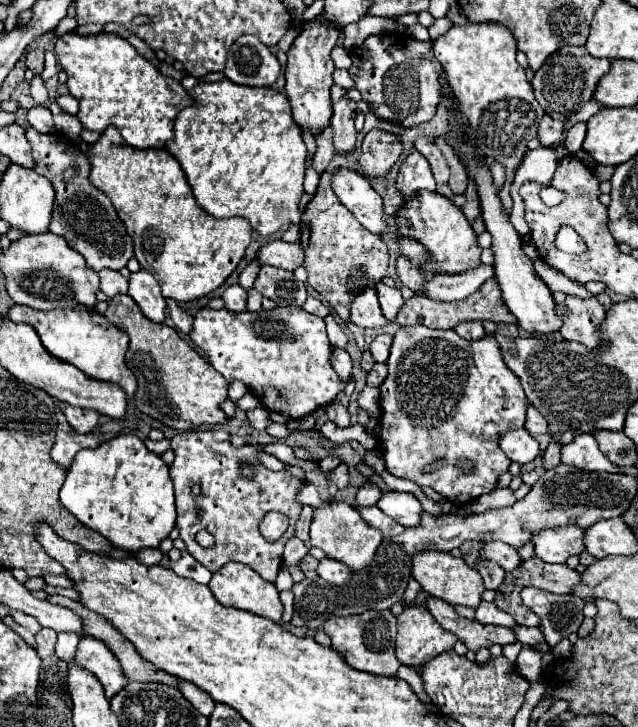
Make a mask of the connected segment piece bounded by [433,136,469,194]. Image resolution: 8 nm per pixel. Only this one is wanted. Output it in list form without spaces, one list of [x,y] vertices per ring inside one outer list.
[[[439,136],[433,140],[437,144],[437,148],[443,152],[443,156],[447,158],[449,162],[449,168],[451,168],[451,178],[449,178],[449,188],[453,190],[453,194],[465,194],[465,188],[467,188],[467,168],[465,164],[461,162],[461,158],[455,154],[455,150],[447,144],[445,136]]]

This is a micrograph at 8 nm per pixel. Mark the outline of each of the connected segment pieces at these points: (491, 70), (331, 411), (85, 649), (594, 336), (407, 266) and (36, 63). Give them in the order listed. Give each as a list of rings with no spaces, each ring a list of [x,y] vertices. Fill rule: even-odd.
[[[503,24],[451,26],[447,34],[433,42],[433,52],[445,68],[461,114],[469,122],[473,144],[481,154],[505,166],[505,184],[511,188],[527,142],[537,136],[537,126],[545,114],[533,96],[525,70],[515,60],[517,42],[513,34]]]
[[[333,400],[331,404],[327,404],[325,412],[327,412],[327,418],[331,422],[335,422],[339,428],[347,428],[349,426],[349,412],[347,412],[347,408],[341,402]]]
[[[83,636],[77,646],[77,654],[75,654],[73,662],[87,668],[89,672],[93,672],[99,678],[99,682],[105,688],[107,700],[111,700],[129,682],[117,662],[115,654],[97,638]]]
[[[567,296],[563,304],[555,306],[559,318],[563,320],[561,336],[571,342],[579,342],[589,350],[599,350],[603,340],[599,336],[599,328],[605,322],[605,310],[597,302],[597,298],[579,300],[575,296]]]
[[[403,256],[397,260],[397,276],[399,280],[411,288],[413,292],[421,292],[425,288],[425,276],[421,270],[417,270],[417,266],[413,266],[409,260],[405,260]]]
[[[31,50],[25,56],[25,64],[33,74],[41,74],[43,72],[43,50]]]

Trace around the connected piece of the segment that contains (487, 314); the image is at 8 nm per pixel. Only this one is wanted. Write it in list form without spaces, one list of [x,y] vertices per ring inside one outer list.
[[[489,278],[489,282],[485,282],[485,286],[481,286],[481,290],[473,292],[469,298],[465,300],[455,300],[455,302],[441,302],[441,300],[433,300],[427,298],[425,294],[413,294],[403,308],[397,314],[397,324],[399,326],[415,326],[415,324],[423,324],[429,328],[455,328],[457,324],[465,322],[465,320],[491,320],[491,322],[515,322],[513,314],[509,312],[509,308],[505,306],[503,298],[501,298],[501,290],[497,286],[495,278]]]

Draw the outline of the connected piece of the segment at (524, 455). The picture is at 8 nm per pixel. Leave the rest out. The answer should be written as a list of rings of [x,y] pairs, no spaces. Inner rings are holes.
[[[511,430],[503,434],[499,440],[499,446],[509,456],[509,460],[517,464],[533,462],[541,454],[539,442],[527,430]]]

